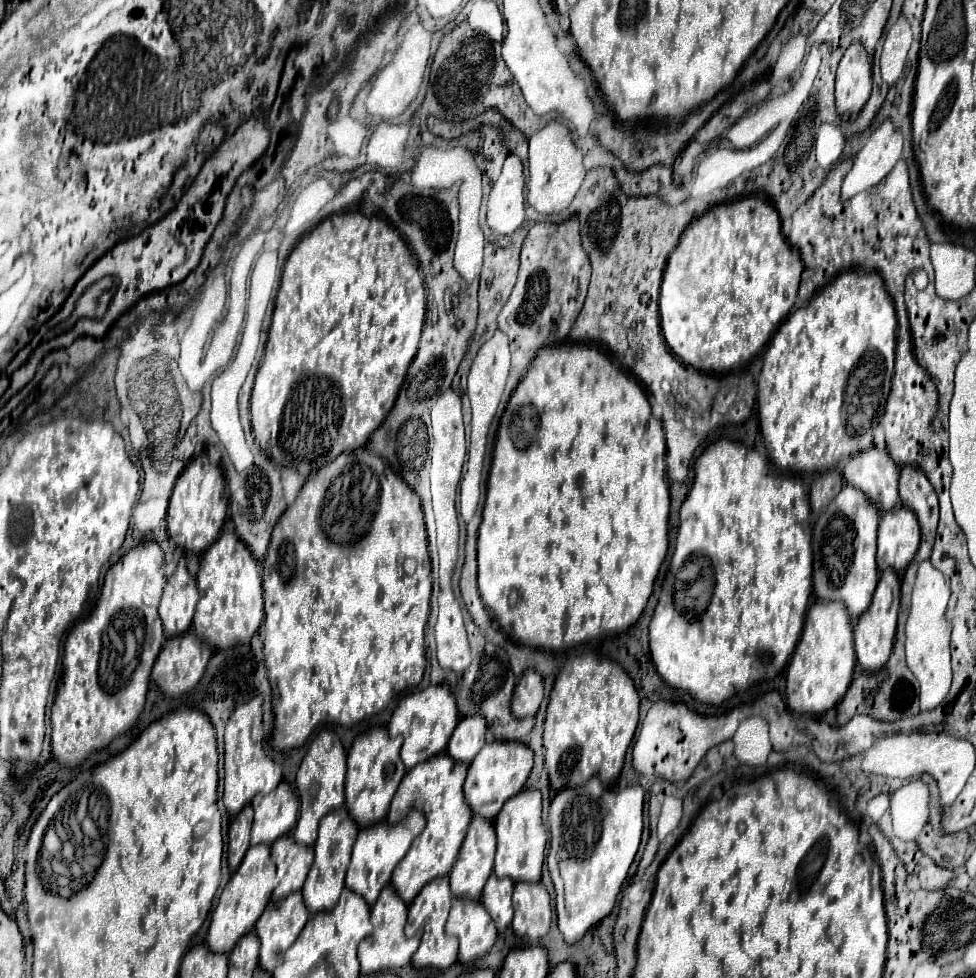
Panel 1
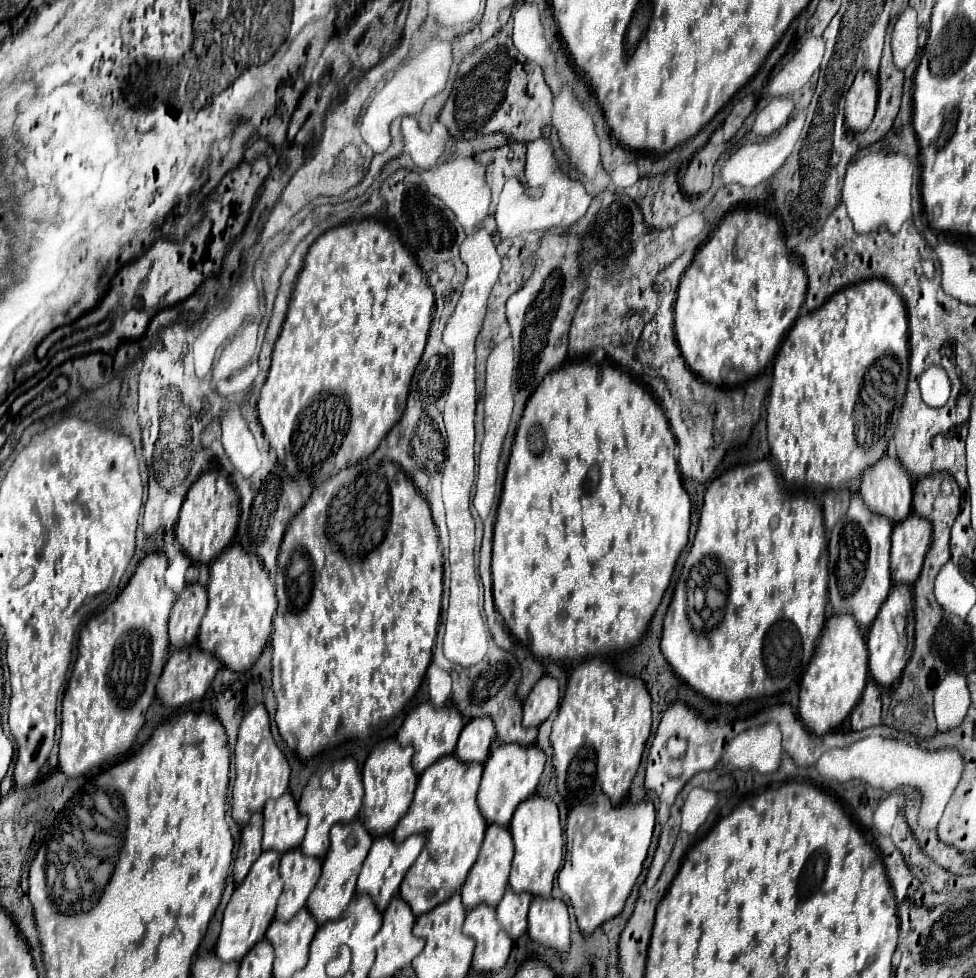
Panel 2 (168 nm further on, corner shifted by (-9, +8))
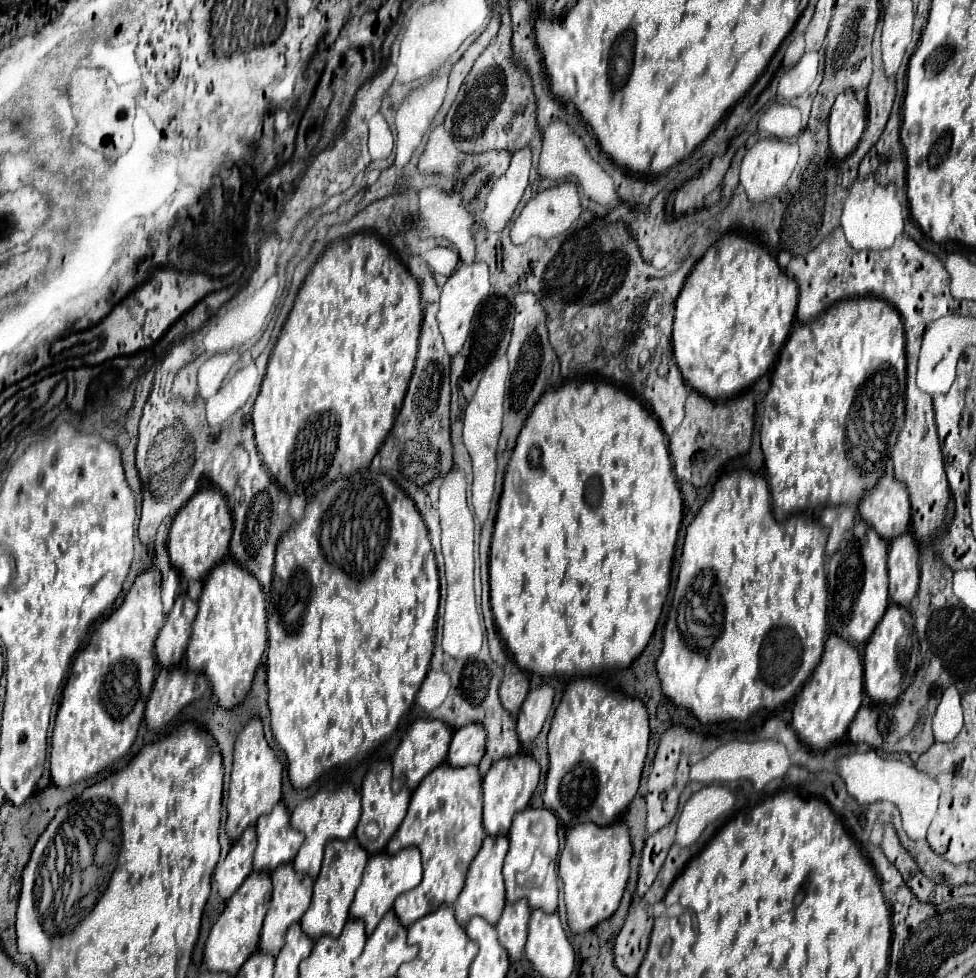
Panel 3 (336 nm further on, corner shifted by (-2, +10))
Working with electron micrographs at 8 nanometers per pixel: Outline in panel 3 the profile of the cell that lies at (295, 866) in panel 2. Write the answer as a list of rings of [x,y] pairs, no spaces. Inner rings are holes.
[[[291,864],[287,868],[279,868],[279,872],[271,872],[271,880],[273,880],[273,898],[271,898],[271,906],[269,906],[269,912],[263,922],[259,948],[261,948],[261,952],[277,958],[277,954],[281,952],[281,948],[285,944],[285,932],[289,930],[291,924],[295,924],[303,918],[303,914],[307,912],[307,908],[311,904],[313,880],[305,874],[297,874]]]

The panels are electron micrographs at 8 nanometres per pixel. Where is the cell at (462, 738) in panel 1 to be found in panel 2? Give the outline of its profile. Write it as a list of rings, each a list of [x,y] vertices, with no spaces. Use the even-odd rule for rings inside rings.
[[[490,716],[472,718],[462,730],[454,754],[462,758],[462,762],[484,762],[494,738],[496,730]]]

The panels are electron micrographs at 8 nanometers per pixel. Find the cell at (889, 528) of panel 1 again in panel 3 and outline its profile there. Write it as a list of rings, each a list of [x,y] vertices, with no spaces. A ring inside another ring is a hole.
[[[907,532],[907,536],[899,536],[895,544],[889,544],[889,598],[891,602],[909,608],[911,600],[919,588],[919,544]]]

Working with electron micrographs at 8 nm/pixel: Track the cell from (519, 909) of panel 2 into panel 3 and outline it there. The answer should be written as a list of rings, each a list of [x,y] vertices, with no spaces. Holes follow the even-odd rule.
[[[519,900],[519,904],[505,906],[503,916],[501,916],[499,924],[495,926],[497,934],[499,934],[499,942],[509,952],[513,962],[521,960],[521,956],[523,956],[525,942],[527,942],[529,916],[531,916],[531,910],[527,908],[527,904],[523,904],[523,900]]]

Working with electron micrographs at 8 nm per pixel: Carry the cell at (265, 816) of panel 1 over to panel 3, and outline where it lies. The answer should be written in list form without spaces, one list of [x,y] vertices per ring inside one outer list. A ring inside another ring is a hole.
[[[279,802],[269,816],[261,816],[255,824],[257,828],[257,848],[253,858],[255,872],[273,872],[275,868],[295,860],[303,834],[293,830],[289,824],[289,812]]]

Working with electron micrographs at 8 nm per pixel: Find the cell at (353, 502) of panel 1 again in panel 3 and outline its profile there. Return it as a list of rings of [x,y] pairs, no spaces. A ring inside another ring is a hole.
[[[359,470],[349,480],[339,478],[335,484],[319,492],[305,508],[305,518],[291,526],[289,532],[279,540],[275,554],[275,580],[271,590],[269,606],[269,648],[267,648],[267,688],[269,688],[269,710],[271,710],[271,730],[287,756],[289,780],[295,788],[309,788],[317,778],[333,768],[355,768],[365,756],[383,744],[399,726],[405,712],[411,710],[415,694],[419,692],[433,656],[435,640],[435,620],[439,608],[439,574],[435,564],[435,554],[431,540],[427,536],[427,526],[415,508],[413,500],[385,474],[375,474],[371,470]]]

